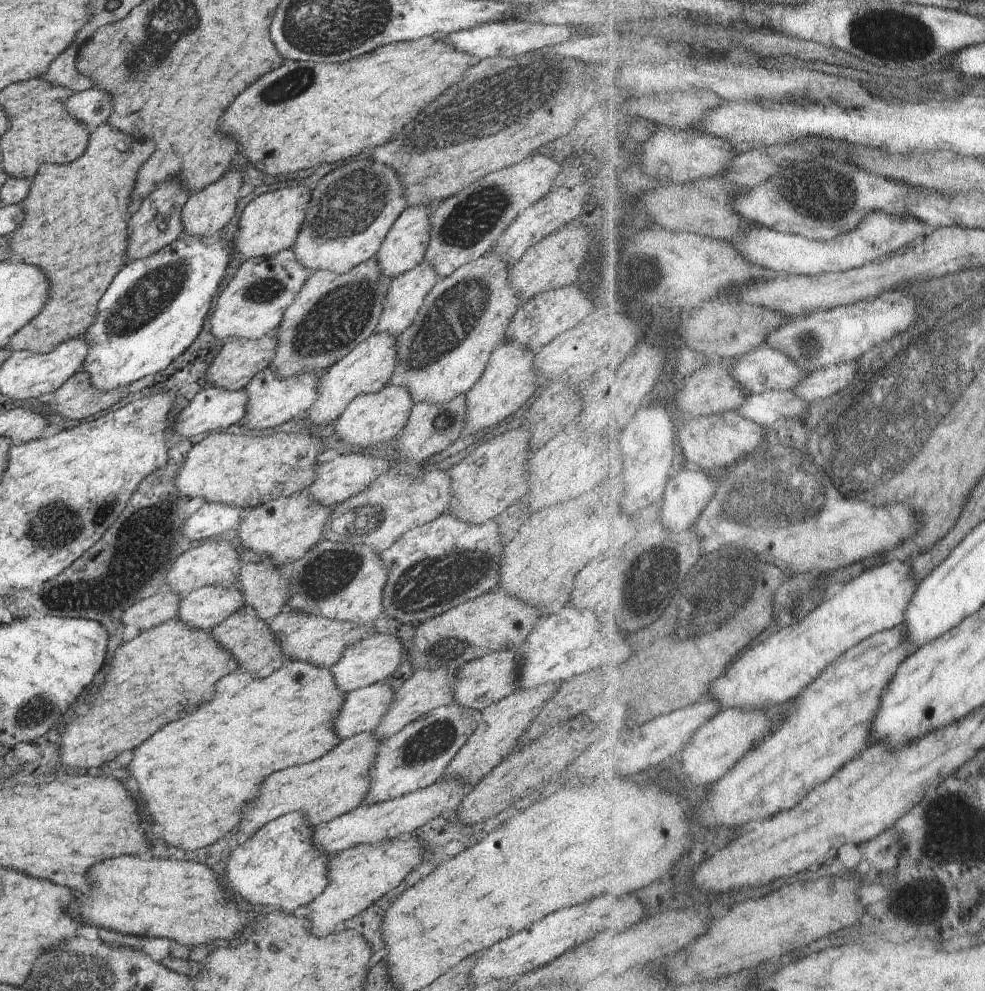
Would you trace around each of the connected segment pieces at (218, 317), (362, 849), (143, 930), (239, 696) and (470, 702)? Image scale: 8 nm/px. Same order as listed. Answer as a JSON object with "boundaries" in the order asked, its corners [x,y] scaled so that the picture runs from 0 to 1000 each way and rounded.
{"boundaries":[[[[298,250],[288,251],[278,258],[243,264],[242,273],[215,310],[213,335],[228,345],[239,341],[262,342],[279,335],[288,321],[288,315],[294,311],[317,276],[315,270],[309,270],[303,264]]],[[[422,846],[392,847],[382,852],[363,852],[337,864],[333,870],[334,893],[312,912],[310,926],[315,930],[317,945],[330,946],[341,940],[353,927],[363,924],[408,892],[420,874],[430,868],[430,856],[426,854],[428,850]]],[[[122,864],[114,868],[106,868],[91,876],[91,900],[89,906],[83,910],[77,908],[69,912],[69,924],[79,930],[87,930],[108,938],[124,940],[135,945],[152,945],[157,947],[171,947],[185,955],[195,957],[200,953],[210,952],[212,949],[238,950],[246,943],[250,934],[250,926],[244,919],[242,908],[232,909],[222,891],[219,878],[213,876],[208,870],[195,868],[162,868],[162,866],[140,866],[140,864]]],[[[294,666],[269,683],[262,684],[262,680],[245,675],[221,686],[215,706],[193,714],[183,727],[166,733],[134,759],[134,783],[142,793],[148,821],[164,836],[164,848],[177,852],[177,856],[208,858],[211,852],[227,851],[230,845],[237,844],[248,817],[264,803],[264,795],[272,783],[317,769],[345,751],[337,731],[352,702],[353,699],[341,692],[335,673],[307,666]]],[[[521,654],[502,657],[478,666],[465,676],[461,693],[461,709],[469,714],[481,714],[490,717],[496,710],[527,696],[528,670]]]]}

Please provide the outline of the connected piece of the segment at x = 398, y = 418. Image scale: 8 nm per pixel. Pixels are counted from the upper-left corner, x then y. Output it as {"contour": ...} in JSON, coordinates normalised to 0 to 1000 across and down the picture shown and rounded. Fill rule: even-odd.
{"contour":[[[393,387],[384,396],[370,396],[364,398],[349,413],[334,434],[339,440],[345,440],[345,444],[361,452],[372,452],[377,455],[379,451],[393,448],[400,440],[406,439],[414,428],[414,422],[421,409],[418,400],[414,398],[414,392]]]}

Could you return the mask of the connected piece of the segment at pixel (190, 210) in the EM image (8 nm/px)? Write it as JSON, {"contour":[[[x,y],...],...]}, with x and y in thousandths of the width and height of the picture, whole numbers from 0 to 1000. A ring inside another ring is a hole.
{"contour":[[[234,169],[219,184],[215,184],[205,192],[196,195],[185,211],[186,234],[205,240],[221,237],[227,228],[238,220],[240,206],[244,202],[244,200],[241,202],[241,196],[246,188],[248,188],[248,174],[244,170]]]}

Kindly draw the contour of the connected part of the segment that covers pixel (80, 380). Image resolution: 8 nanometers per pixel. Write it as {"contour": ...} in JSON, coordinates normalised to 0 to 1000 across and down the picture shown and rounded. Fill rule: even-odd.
{"contour":[[[83,373],[75,377],[73,381],[69,381],[59,394],[55,395],[53,402],[49,404],[49,412],[52,416],[61,418],[63,422],[85,424],[89,420],[102,418],[113,412],[130,398],[132,398],[132,388],[112,394],[112,396],[97,394],[91,387],[89,375]]]}

